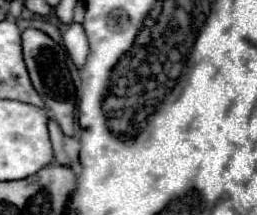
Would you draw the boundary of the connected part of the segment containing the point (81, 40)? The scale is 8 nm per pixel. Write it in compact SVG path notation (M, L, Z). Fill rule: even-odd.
M71 24L65 34L63 34L63 42L65 42L65 48L69 50L75 66L83 66L85 60L87 60L87 54L89 54L89 44L87 44L87 34L85 34L85 28L81 24Z

